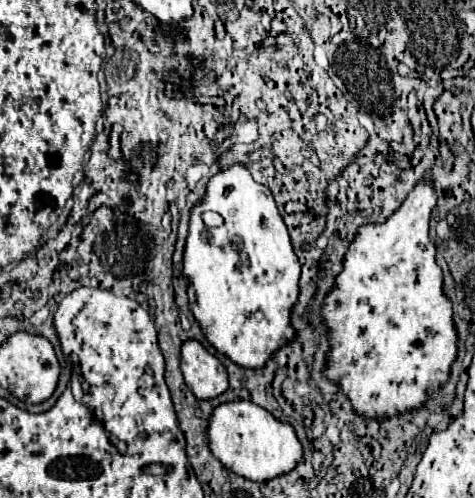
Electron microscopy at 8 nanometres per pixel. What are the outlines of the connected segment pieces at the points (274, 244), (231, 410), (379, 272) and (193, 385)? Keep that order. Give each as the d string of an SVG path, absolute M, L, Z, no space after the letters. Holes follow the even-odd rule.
M235 164L229 170L215 174L207 184L205 200L193 208L183 256L183 276L189 282L187 292L191 312L199 322L207 342L237 366L259 370L267 364L267 360L273 358L273 354L281 346L295 342L297 332L291 326L291 312L299 298L301 264L291 246L287 226L277 212L273 194L267 186L255 182L245 166ZM205 210L221 214L225 220L223 226L207 228L201 218Z
M227 402L213 410L209 422L209 446L223 466L243 478L267 482L295 470L303 458L303 446L291 424L273 418L273 414L253 402Z
M431 178L415 184L399 210L383 224L359 228L343 260L343 272L335 280L333 292L325 298L323 324L329 328L329 366L325 376L339 380L353 408L367 418L413 410L427 400L429 386L443 384L449 366L457 356L457 332L451 318L451 302L443 294L441 268L435 264L435 244L429 238L431 210L437 194Z
M195 340L185 342L181 348L181 370L197 400L213 400L229 388L223 364Z

